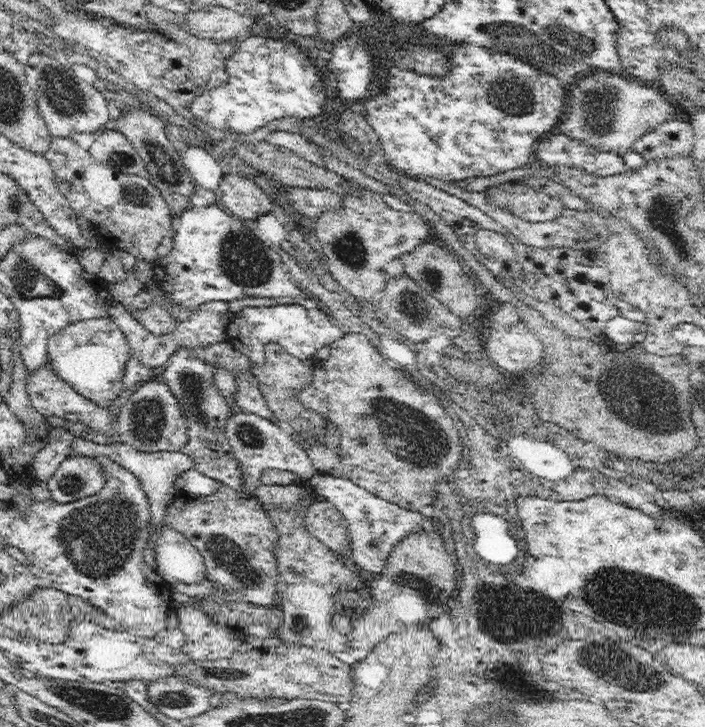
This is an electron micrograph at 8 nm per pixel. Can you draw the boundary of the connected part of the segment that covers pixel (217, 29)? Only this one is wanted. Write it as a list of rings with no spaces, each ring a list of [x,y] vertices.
[[[216,5],[190,10],[185,17],[188,28],[184,26],[184,30],[190,30],[196,38],[210,38],[219,43],[238,37],[255,24],[249,15],[242,16],[239,12]]]

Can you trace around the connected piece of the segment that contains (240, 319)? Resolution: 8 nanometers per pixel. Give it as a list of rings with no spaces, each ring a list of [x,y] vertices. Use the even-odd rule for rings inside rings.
[[[276,305],[263,308],[246,306],[239,314],[234,315],[228,324],[228,343],[238,353],[248,356],[258,364],[265,361],[266,348],[270,344],[284,347],[290,354],[302,360],[315,357],[314,354],[330,346],[344,334],[340,327],[333,323],[332,317],[326,308],[320,305]]]

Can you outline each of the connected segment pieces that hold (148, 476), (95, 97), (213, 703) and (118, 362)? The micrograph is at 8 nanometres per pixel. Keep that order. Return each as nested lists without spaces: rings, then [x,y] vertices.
[[[83,438],[74,440],[73,451],[76,450],[81,451],[81,454],[98,458],[102,464],[104,464],[104,462],[110,462],[110,464],[120,465],[122,469],[132,473],[134,478],[140,483],[144,494],[147,496],[151,509],[151,518],[158,527],[160,526],[160,522],[165,518],[166,506],[174,502],[177,497],[174,484],[178,476],[197,468],[194,456],[182,451],[136,452],[124,443],[108,443],[107,445],[101,445],[84,440]]]
[[[38,51],[31,54],[25,64],[25,78],[36,91],[42,116],[52,135],[70,137],[74,132],[102,133],[109,120],[108,102],[92,84],[78,78],[70,68],[64,68],[58,60]]]
[[[295,643],[288,646],[285,644],[279,647],[254,648],[248,652],[233,652],[229,659],[224,660],[189,660],[184,664],[176,664],[172,668],[174,677],[184,679],[186,683],[210,690],[210,709],[224,708],[228,705],[228,700],[233,698],[239,704],[246,704],[250,701],[280,702],[285,700],[317,700],[334,704],[350,702],[352,694],[352,681],[350,678],[350,666],[326,649],[314,647],[299,647]]]
[[[112,319],[80,321],[68,325],[49,338],[48,362],[54,375],[78,393],[78,396],[98,405],[99,409],[110,410],[114,408],[114,400],[118,400],[124,390],[122,376],[131,359],[126,340]]]

